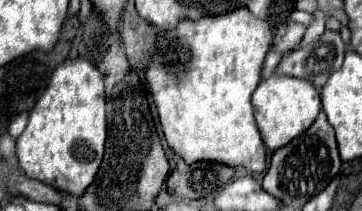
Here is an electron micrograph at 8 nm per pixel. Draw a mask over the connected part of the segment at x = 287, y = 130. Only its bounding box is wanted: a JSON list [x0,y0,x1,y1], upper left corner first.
[253,75,321,151]

